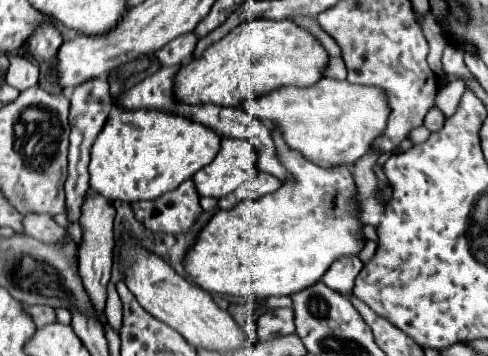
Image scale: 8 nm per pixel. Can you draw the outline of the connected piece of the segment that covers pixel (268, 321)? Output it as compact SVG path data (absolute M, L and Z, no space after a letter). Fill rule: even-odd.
M277 308L263 314L257 322L259 326L259 340L271 340L273 336L287 336L293 334L293 310L291 308Z

